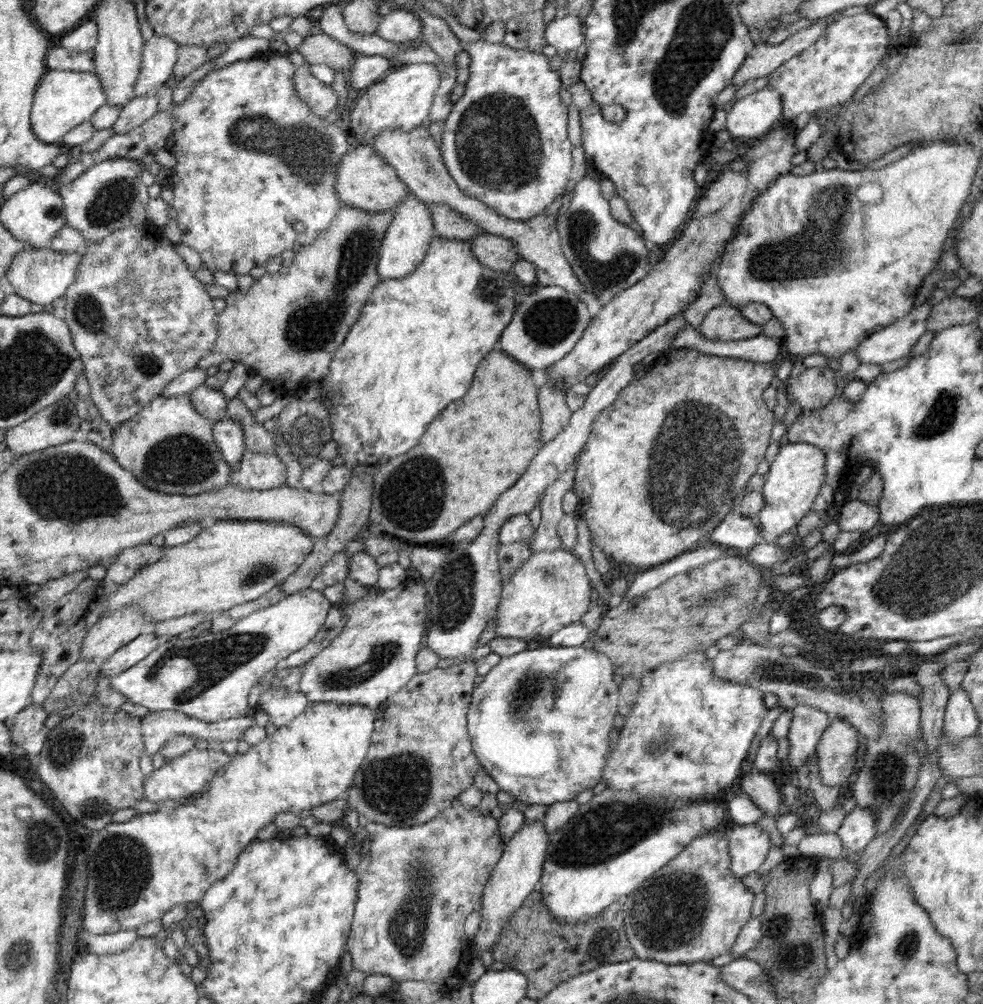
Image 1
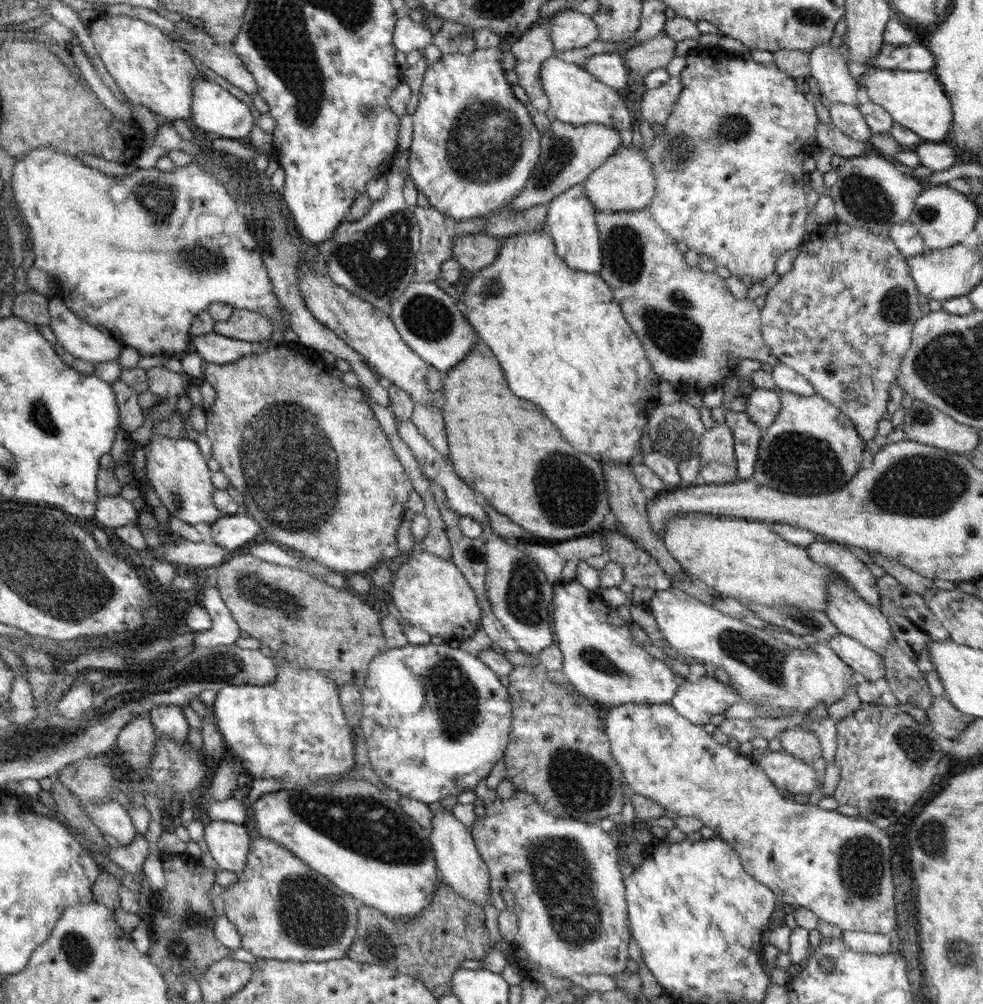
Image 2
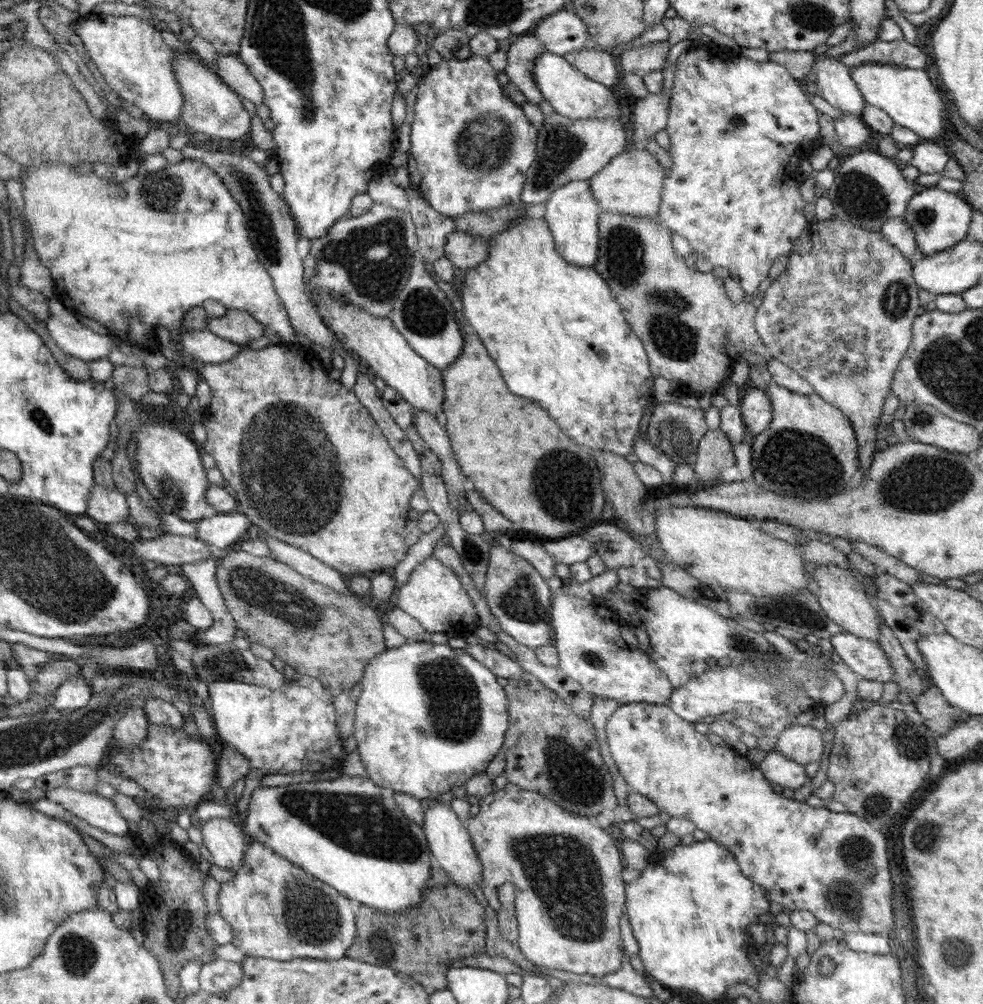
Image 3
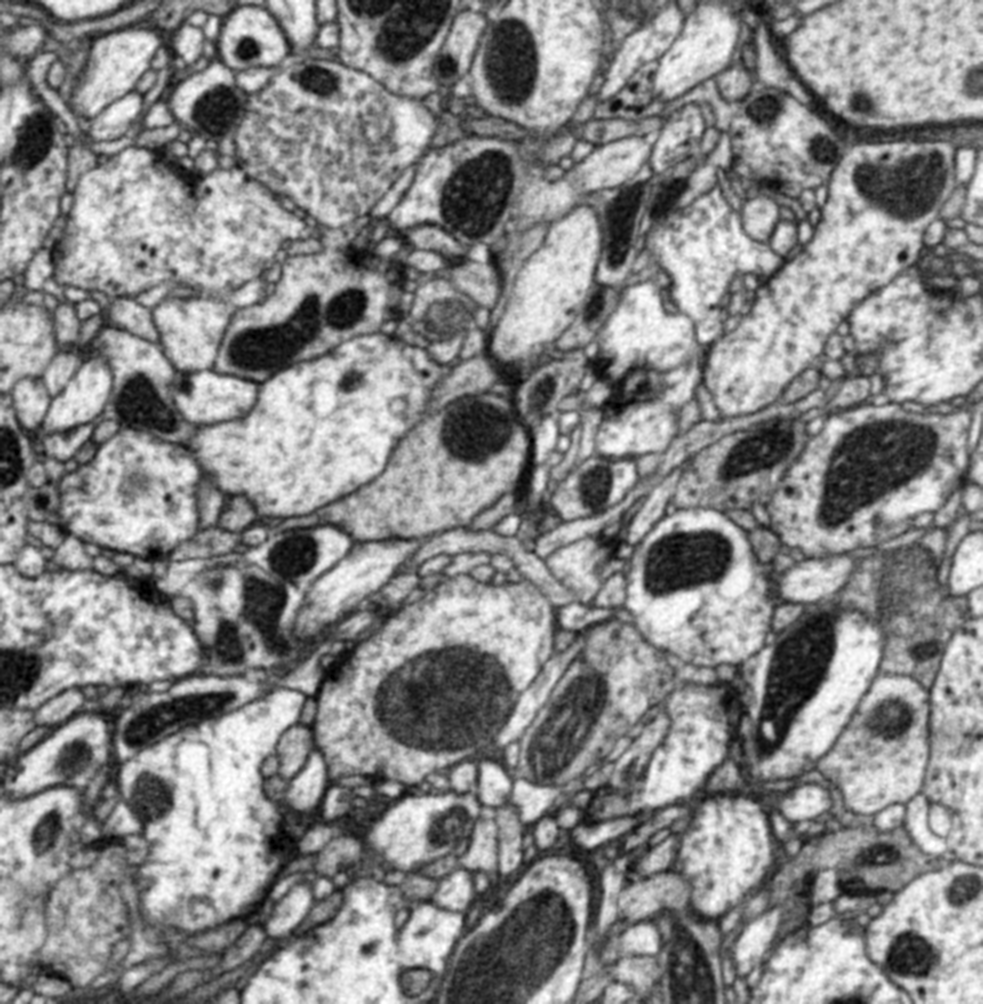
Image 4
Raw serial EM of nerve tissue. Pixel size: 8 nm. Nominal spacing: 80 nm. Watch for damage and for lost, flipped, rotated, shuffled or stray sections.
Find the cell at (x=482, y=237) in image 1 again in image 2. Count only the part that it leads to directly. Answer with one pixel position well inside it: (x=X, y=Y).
(x=472, y=252)

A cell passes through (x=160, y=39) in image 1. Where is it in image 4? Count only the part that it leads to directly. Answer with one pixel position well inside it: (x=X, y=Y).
(x=115, y=121)

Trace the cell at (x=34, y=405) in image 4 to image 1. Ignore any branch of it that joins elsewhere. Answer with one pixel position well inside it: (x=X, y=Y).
(x=400, y=26)

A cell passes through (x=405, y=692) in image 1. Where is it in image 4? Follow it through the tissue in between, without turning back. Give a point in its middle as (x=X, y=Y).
(x=746, y=465)

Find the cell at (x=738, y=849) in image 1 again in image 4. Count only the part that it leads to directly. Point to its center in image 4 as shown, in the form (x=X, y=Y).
(x=809, y=801)

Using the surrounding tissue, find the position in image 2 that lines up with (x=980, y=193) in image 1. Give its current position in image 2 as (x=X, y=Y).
(x=2, y=193)

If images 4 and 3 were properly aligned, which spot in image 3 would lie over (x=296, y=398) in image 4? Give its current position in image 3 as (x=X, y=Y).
(x=578, y=298)

